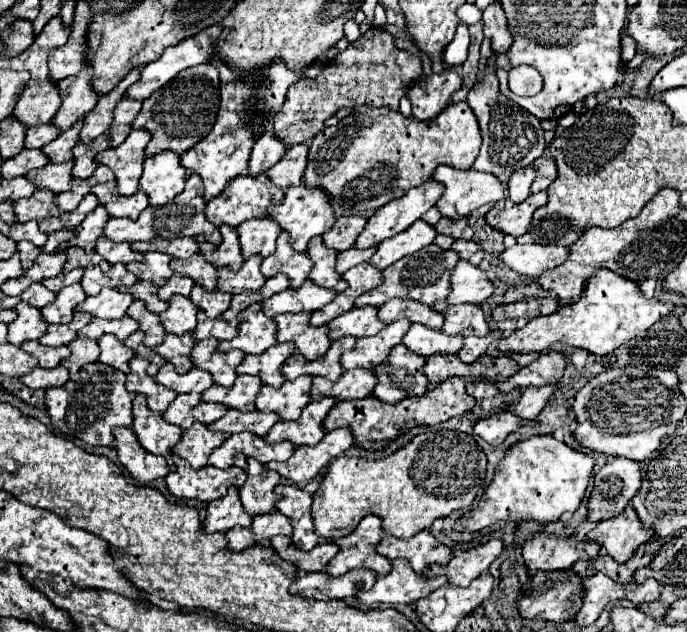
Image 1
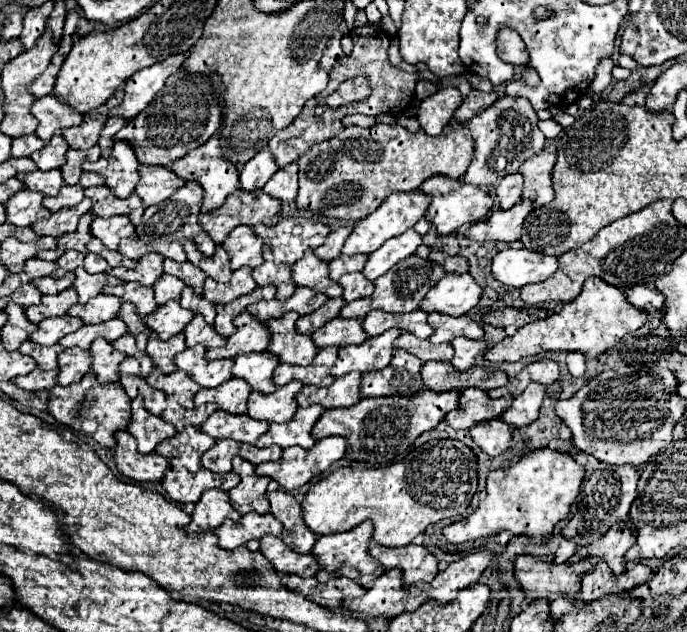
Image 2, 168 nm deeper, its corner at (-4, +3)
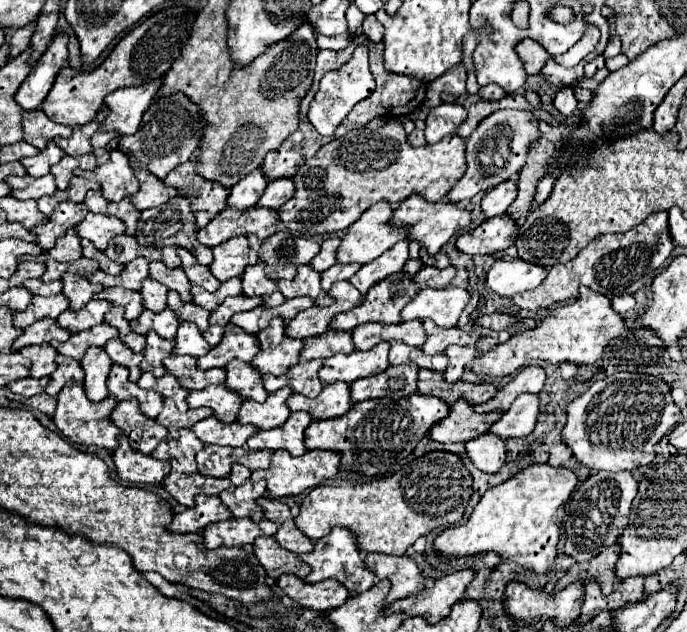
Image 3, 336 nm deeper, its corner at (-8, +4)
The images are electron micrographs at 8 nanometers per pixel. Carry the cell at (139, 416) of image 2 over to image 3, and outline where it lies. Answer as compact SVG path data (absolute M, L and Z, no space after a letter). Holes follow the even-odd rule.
M134 399L120 401L118 407L112 411L110 419L130 439L130 445L144 455L150 455L156 449L156 445L168 435L168 429L158 425L154 419L146 417L138 409L138 401Z

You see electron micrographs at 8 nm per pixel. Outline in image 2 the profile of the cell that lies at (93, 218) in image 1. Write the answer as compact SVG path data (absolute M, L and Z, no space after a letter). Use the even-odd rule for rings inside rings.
M86 212L80 222L78 222L78 230L74 234L64 234L60 240L58 240L58 248L56 250L48 250L48 252L40 252L36 254L36 258L42 258L42 260L58 260L66 250L74 248L78 252L86 252L86 242L90 240L90 222L92 222L94 214L92 212Z

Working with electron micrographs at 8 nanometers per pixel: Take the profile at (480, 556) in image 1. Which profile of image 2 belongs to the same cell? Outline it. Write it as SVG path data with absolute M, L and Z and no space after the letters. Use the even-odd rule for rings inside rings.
M486 550L466 554L460 560L448 564L448 568L440 572L430 584L420 584L420 590L426 592L428 600L436 600L440 606L446 606L456 598L456 590L470 588L478 582L480 574L488 568L492 556L494 554Z

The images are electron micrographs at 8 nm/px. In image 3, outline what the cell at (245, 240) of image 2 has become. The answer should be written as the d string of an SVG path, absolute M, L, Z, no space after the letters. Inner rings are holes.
M232 237L230 241L212 249L214 261L210 265L216 279L226 281L230 277L240 277L248 265L260 261L258 253L250 249L246 237Z

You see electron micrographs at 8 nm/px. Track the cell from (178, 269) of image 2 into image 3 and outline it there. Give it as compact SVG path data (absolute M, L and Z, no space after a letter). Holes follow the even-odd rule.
M152 261L150 263L150 277L160 281L162 285L166 285L168 289L174 289L180 293L182 301L192 301L190 297L190 279L186 277L186 273L182 273L182 267L178 269L170 269L166 265L162 265L162 261Z

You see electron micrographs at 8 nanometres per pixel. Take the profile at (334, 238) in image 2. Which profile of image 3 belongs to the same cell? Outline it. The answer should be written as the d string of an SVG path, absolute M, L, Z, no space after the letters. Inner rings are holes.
M328 237L328 239L324 239L322 241L322 251L312 259L310 265L314 269L318 269L320 273L326 271L326 269L330 269L336 263L336 249L338 249L340 241L342 241L340 237Z

